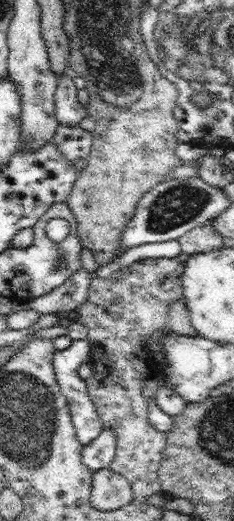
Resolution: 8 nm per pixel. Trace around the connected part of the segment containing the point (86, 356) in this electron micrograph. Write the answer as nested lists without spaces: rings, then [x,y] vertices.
[[[77,339],[72,340],[72,344],[66,346],[63,350],[56,350],[54,358],[52,358],[58,387],[60,387],[62,395],[68,399],[68,403],[70,403],[72,423],[77,431],[77,438],[83,446],[93,442],[103,429],[103,423],[98,415],[96,406],[92,403],[92,399],[88,395],[86,382],[78,374],[78,367],[84,362],[91,363],[92,357],[94,357],[94,353],[90,341],[87,339]]]

